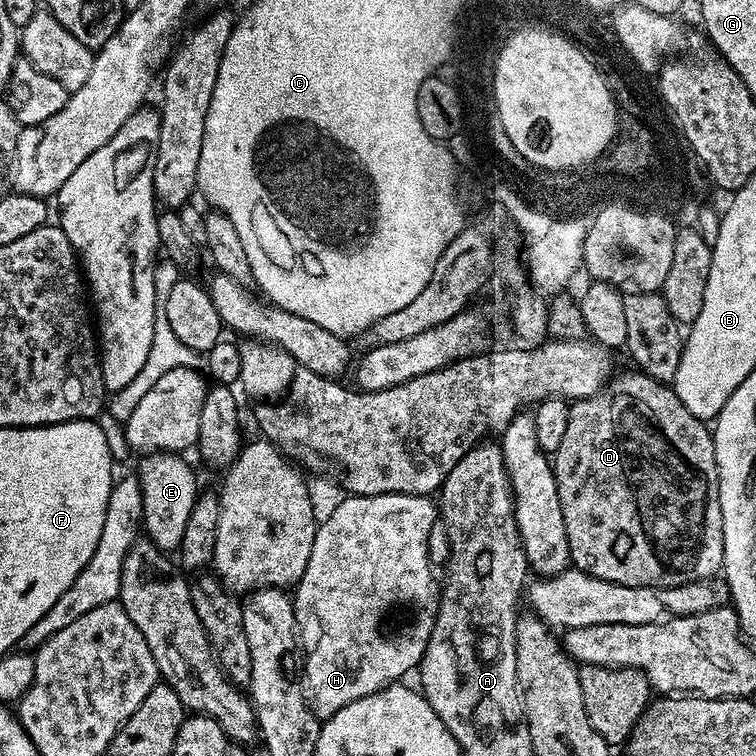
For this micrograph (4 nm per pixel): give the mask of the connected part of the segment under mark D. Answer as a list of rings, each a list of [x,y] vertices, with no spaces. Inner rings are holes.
[[[639,370],[624,372],[608,381],[595,396],[577,400],[569,407],[566,434],[562,449],[551,457],[552,471],[556,473],[558,500],[562,506],[562,518],[566,522],[566,538],[572,555],[571,563],[580,571],[606,582],[618,582],[622,586],[658,586],[685,584],[695,580],[711,580],[724,567],[724,539],[722,538],[722,506],[718,498],[720,483],[716,469],[714,442],[709,425],[694,418],[686,406],[674,394],[667,383],[655,380]],[[570,448],[576,448],[571,456]]]

